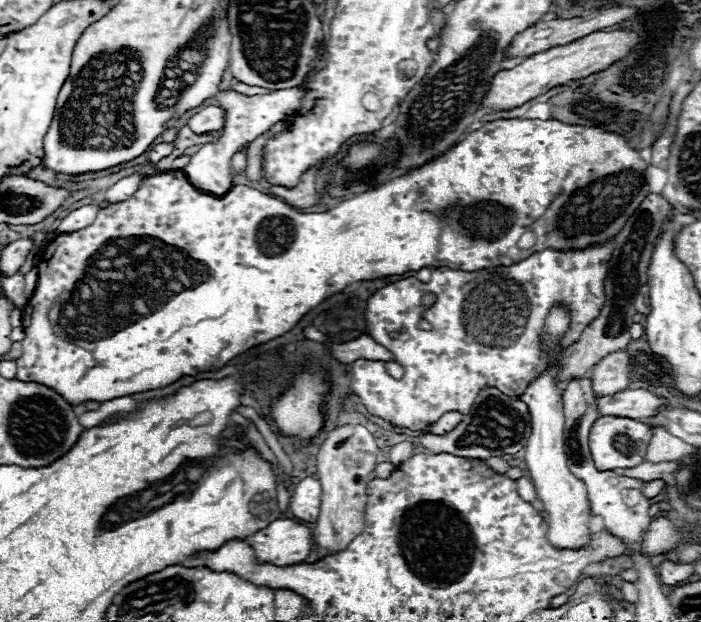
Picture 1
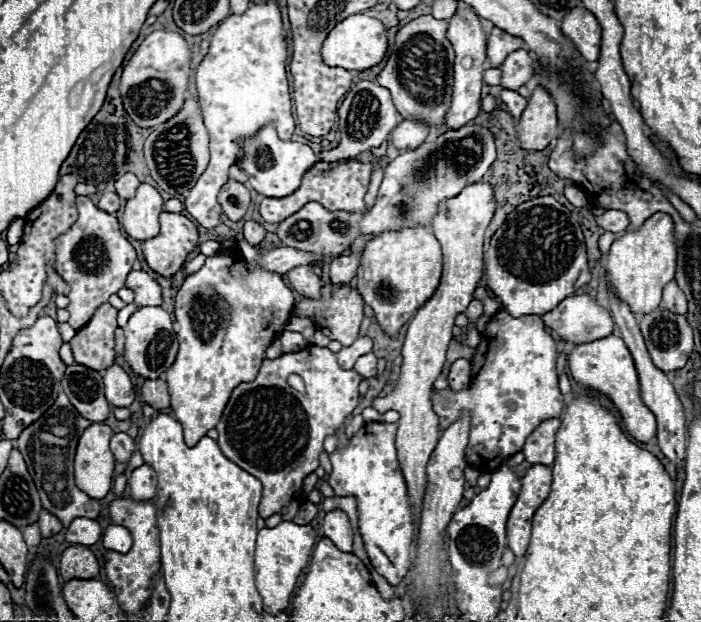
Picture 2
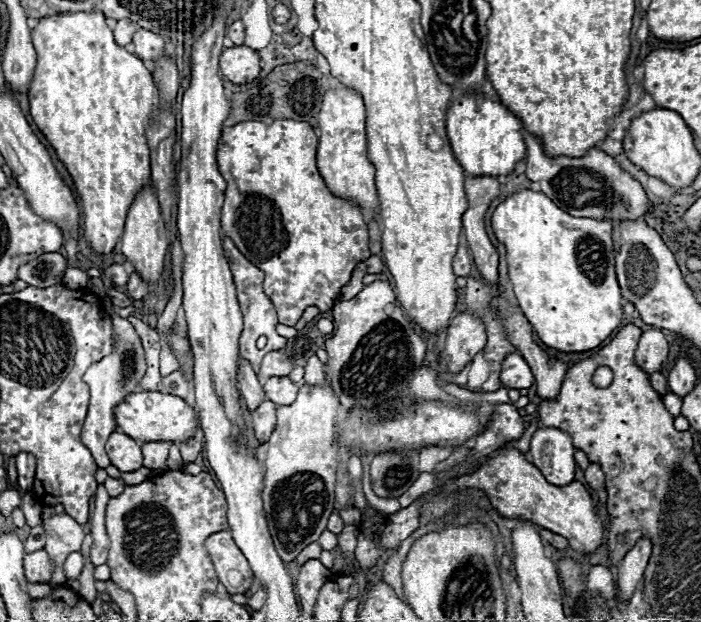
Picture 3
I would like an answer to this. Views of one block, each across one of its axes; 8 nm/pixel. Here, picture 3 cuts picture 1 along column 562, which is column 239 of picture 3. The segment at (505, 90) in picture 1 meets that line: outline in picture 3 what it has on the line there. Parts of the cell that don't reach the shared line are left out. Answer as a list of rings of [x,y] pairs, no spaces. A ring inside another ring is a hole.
[[[244,44],[226,48],[220,56],[220,70],[234,84],[252,82],[260,74],[260,56]]]

